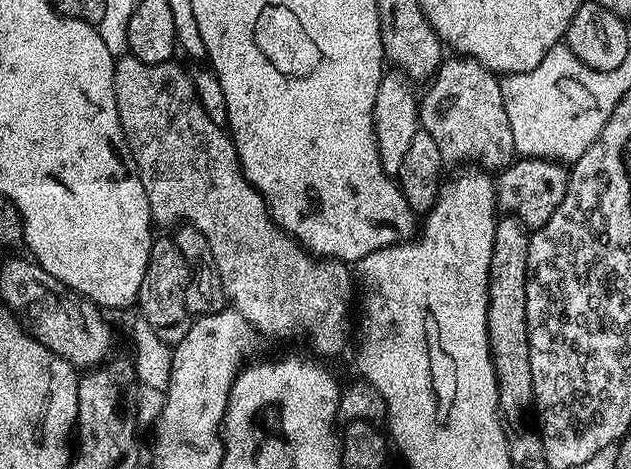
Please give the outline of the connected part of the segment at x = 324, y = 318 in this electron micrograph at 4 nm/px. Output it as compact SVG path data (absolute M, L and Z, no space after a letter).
M131 55L119 58L115 67L115 105L118 107L119 123L122 125L124 140L130 149L132 160L136 166L138 177L142 181L142 189L146 189L146 201L150 205L152 222L157 228L175 228L177 225L187 225L198 229L206 241L210 241L211 262L216 264L218 273L222 277L224 294L230 300L231 306L236 309L249 322L249 325L262 336L273 335L276 339L304 339L308 335L308 343L313 347L315 354L320 357L324 355L336 355L348 343L348 310L354 307L354 275L349 264L339 261L317 261L309 257L285 232L281 231L272 221L268 213L268 207L264 204L264 198L259 195L244 177L240 169L240 159L237 157L237 149L233 145L225 128L210 121L206 111L202 109L197 99L196 87L192 83L189 72L185 72L174 61L159 63L151 66L149 63L138 61Z

